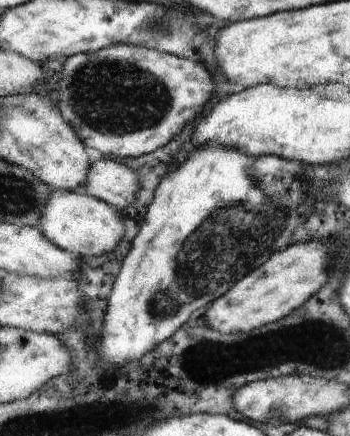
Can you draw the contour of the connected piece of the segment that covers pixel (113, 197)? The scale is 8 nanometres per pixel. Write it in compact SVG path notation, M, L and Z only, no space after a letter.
M100 160L93 163L88 182L81 191L121 210L136 202L141 188L136 170L116 160Z

